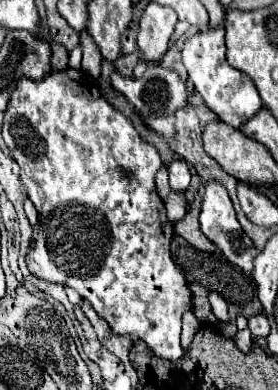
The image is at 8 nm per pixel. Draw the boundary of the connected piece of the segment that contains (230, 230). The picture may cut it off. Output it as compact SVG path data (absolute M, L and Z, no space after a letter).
M211 180L205 184L205 194L203 194L203 204L201 204L201 232L217 246L221 248L223 256L243 268L245 272L251 272L253 270L253 258L257 256L257 250L251 242L251 238L247 238L237 222L237 216L235 216L235 210L233 210L233 204L231 204L231 198L227 194L227 188L221 186L219 180Z

